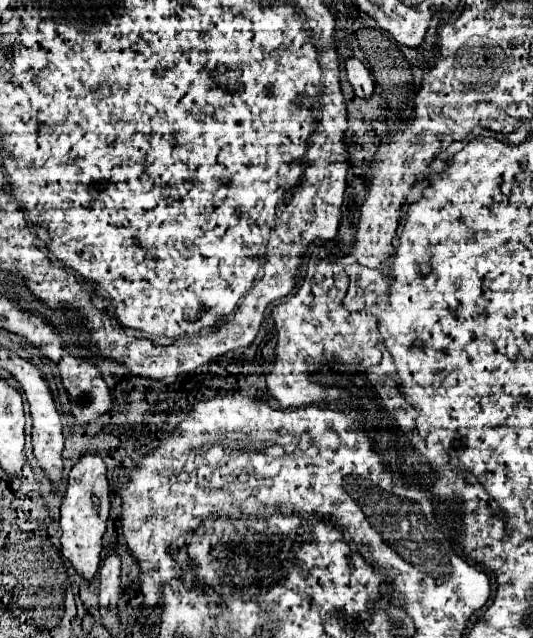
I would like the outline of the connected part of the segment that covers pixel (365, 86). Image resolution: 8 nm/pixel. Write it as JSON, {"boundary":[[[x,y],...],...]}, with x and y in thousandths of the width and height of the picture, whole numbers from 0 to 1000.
{"boundary":[[[653,89],[649,92],[649,114],[653,114],[653,127],[664,136],[664,146],[672,152],[694,152],[702,143],[702,124],[694,118],[694,111],[679,102],[679,96],[672,96],[668,89]]]}

